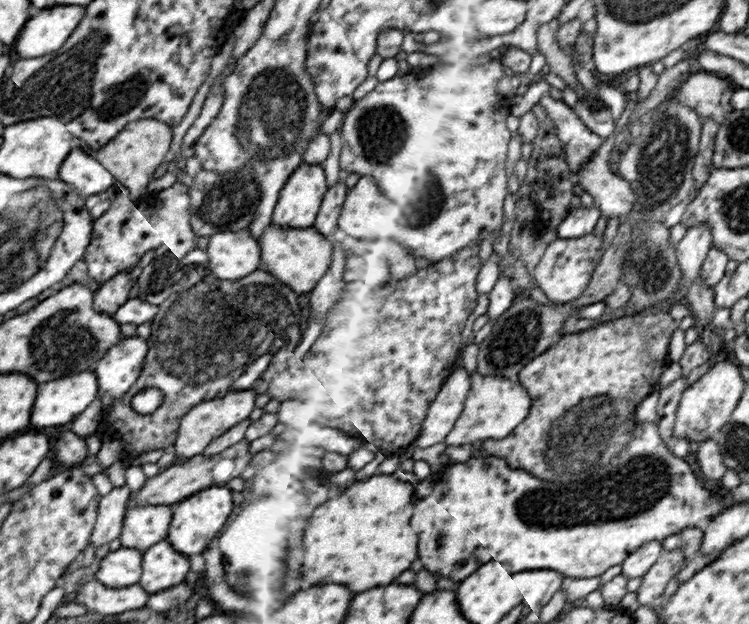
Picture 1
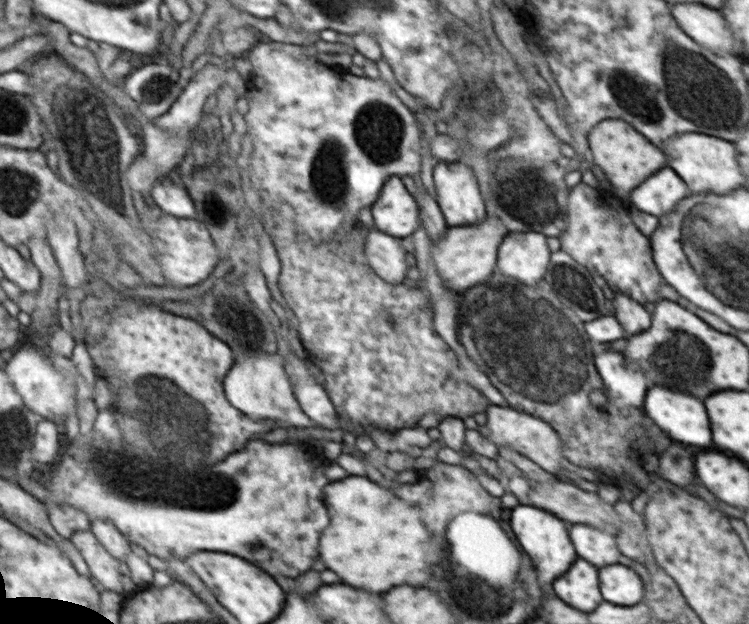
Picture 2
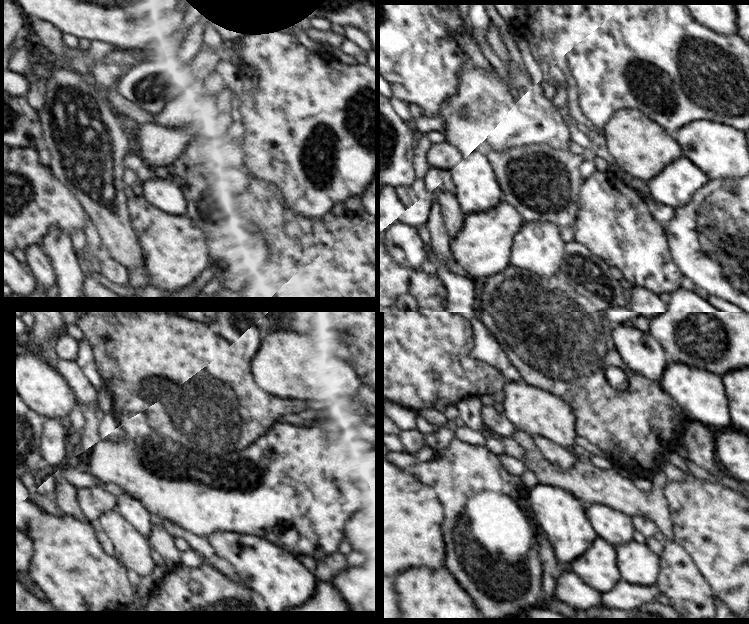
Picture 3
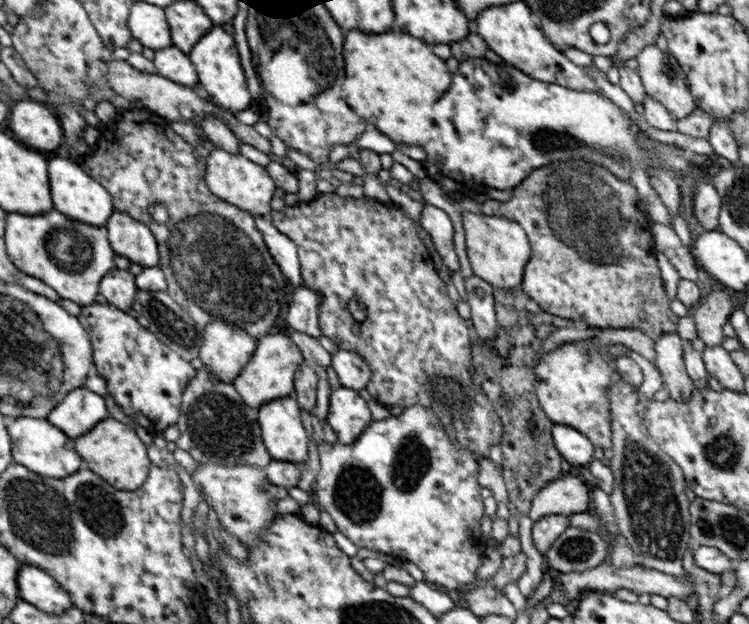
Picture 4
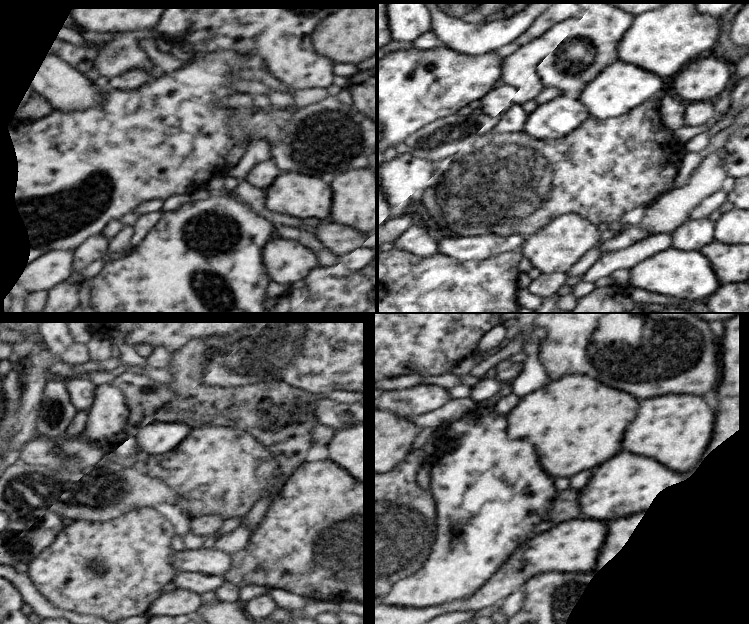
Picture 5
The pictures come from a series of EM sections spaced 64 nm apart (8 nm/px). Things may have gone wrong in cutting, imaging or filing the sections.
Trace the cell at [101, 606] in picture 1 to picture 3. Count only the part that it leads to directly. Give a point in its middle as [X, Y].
[627, 596]

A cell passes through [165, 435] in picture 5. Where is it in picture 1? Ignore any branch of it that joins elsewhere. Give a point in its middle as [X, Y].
[581, 221]

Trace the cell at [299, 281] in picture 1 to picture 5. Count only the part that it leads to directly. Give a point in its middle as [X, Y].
[357, 201]

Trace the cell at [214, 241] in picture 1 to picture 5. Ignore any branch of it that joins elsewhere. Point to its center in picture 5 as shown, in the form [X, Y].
[405, 178]

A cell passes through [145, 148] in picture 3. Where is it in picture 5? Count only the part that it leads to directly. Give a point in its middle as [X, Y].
[109, 411]

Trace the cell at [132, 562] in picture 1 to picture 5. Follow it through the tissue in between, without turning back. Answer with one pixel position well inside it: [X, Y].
[737, 225]

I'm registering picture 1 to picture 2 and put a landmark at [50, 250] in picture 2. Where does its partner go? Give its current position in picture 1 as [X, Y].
[704, 267]

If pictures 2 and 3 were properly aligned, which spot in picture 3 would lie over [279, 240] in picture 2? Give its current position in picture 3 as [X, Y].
[268, 229]

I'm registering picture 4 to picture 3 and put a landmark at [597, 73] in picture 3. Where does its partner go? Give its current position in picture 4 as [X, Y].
[154, 527]

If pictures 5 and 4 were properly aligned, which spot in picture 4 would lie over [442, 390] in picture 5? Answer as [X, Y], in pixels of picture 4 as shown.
[423, 214]

